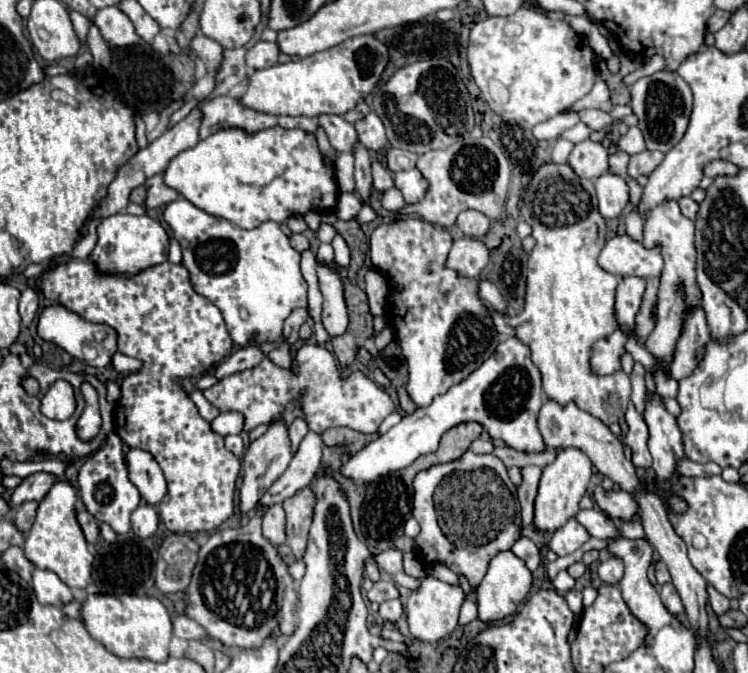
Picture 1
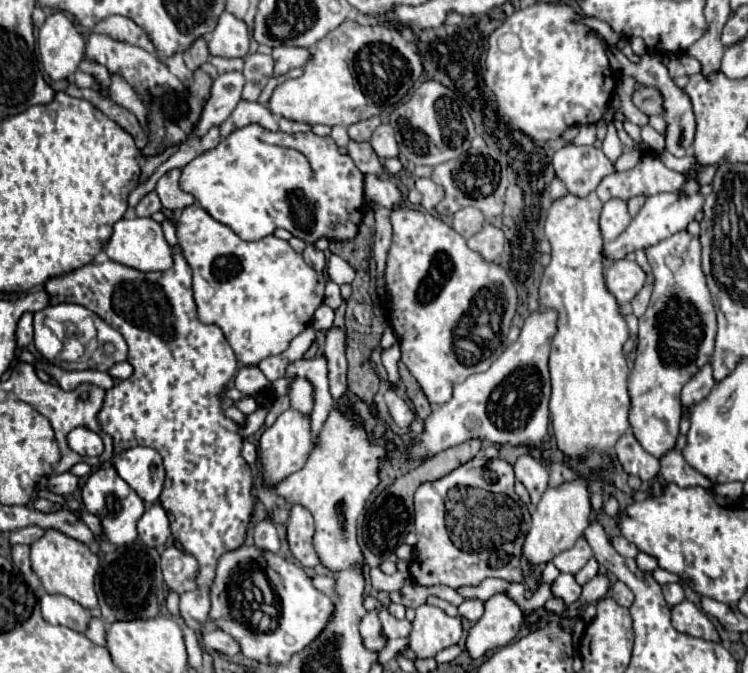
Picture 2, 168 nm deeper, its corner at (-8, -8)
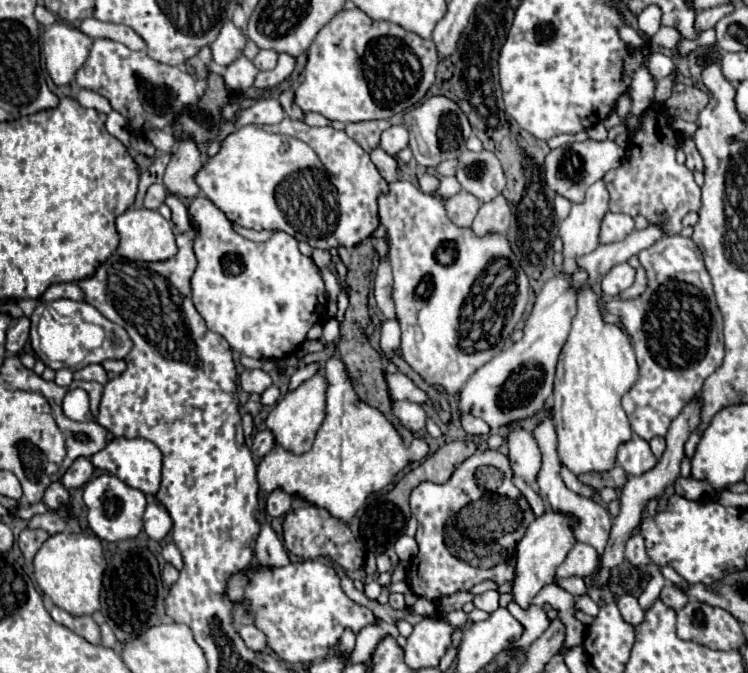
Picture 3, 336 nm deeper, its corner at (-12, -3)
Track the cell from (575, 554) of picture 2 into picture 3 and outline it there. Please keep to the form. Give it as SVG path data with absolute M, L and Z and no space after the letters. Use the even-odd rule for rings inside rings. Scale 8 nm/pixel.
M576 542L568 552L566 560L558 566L556 578L570 578L570 576L588 578L598 570L598 562L600 562L600 556L592 546Z

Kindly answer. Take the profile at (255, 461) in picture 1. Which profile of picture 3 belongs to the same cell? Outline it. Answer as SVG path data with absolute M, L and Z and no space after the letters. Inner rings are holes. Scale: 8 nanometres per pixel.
M314 374L310 380L302 382L296 390L290 390L282 400L276 402L276 406L270 410L266 418L266 426L268 430L274 432L276 442L280 446L294 454L304 454L312 448L314 436L326 416L326 388L328 388L326 378L322 374Z

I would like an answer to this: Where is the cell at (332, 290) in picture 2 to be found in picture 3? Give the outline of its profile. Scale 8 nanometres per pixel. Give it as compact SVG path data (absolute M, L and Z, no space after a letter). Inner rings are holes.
M332 318L332 320L328 320L326 324L324 324L324 332L322 332L322 342L326 342L326 344L330 344L330 342L336 342L340 338L340 324Z

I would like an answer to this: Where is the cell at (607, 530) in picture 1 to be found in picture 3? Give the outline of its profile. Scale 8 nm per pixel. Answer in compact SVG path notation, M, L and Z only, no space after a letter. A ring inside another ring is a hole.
M634 534L628 542L626 542L626 558L632 566L648 566L650 564L650 556L646 552L646 544L644 544L644 536Z

